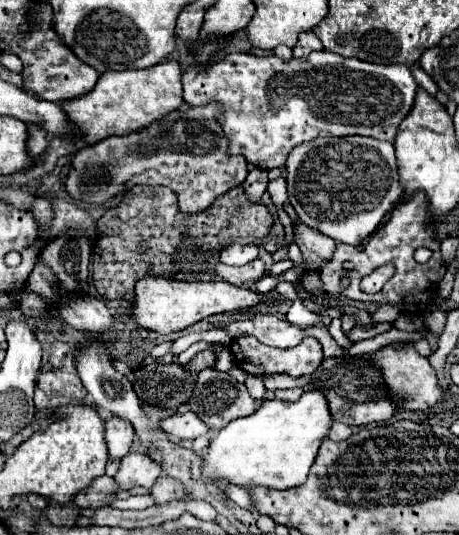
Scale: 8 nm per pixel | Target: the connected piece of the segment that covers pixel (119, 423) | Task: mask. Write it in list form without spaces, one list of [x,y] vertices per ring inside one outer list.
[[[109,418],[105,422],[105,442],[111,458],[123,458],[135,440],[135,430],[123,418]]]

